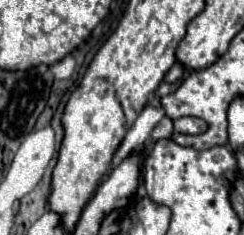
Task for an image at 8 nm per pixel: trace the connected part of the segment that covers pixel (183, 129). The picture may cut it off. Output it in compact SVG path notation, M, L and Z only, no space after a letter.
M185 116L185 118L173 120L173 128L175 128L175 132L181 132L181 134L201 134L207 130L207 124L201 118Z

